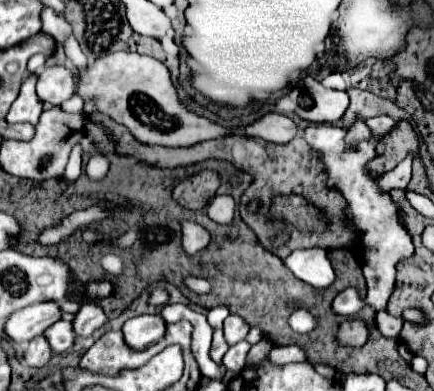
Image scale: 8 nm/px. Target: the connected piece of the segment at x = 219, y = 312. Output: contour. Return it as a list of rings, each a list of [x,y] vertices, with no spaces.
[[[216,306],[208,312],[208,324],[214,328],[214,330],[222,330],[222,322],[226,316],[230,316],[230,308],[228,306]]]

